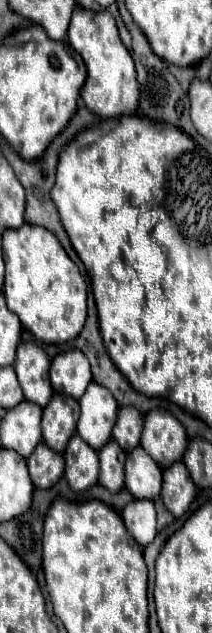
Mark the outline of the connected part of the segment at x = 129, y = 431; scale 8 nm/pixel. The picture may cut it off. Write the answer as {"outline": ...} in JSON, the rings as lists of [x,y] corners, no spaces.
{"outline":[[[120,407],[112,439],[124,451],[132,451],[140,443],[140,433],[142,433],[142,413],[134,407]]]}

